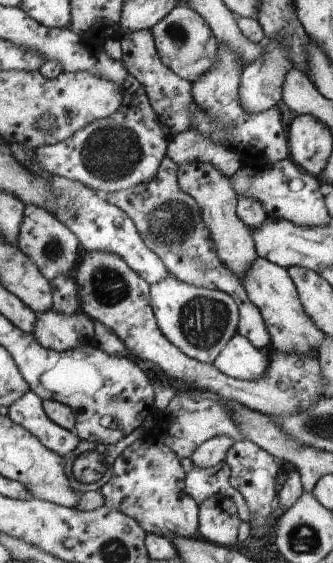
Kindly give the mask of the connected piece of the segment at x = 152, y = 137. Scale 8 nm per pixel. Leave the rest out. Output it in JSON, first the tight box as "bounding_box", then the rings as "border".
{"bounding_box":[33,74,170,196],"border":[[[130,74],[121,86],[125,99],[113,116],[95,120],[61,143],[40,143],[33,149],[37,166],[55,176],[77,180],[103,196],[129,190],[155,179],[162,161],[167,158],[170,138],[161,125],[157,111],[150,104],[145,86]]]}

